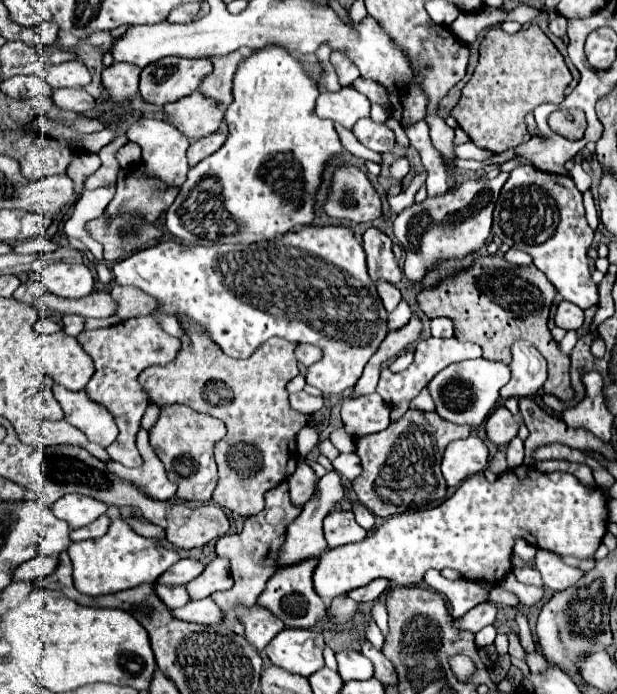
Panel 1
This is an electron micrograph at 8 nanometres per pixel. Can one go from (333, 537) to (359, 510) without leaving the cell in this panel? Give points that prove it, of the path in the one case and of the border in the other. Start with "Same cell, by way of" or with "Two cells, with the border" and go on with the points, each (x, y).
Two cells, with the border (351, 510), (354, 512), (356, 521), (364, 529), (366, 529), (366, 531), (369, 531), (370, 533)

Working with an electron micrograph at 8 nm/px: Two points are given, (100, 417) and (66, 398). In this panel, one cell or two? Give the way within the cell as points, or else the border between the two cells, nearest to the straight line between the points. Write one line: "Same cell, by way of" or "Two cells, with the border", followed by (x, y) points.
Same cell, by way of (84, 407)

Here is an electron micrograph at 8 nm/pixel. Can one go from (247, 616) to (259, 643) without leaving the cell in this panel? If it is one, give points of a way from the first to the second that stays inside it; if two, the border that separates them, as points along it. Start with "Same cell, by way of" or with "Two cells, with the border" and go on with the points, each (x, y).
Same cell, by way of (254, 634)

